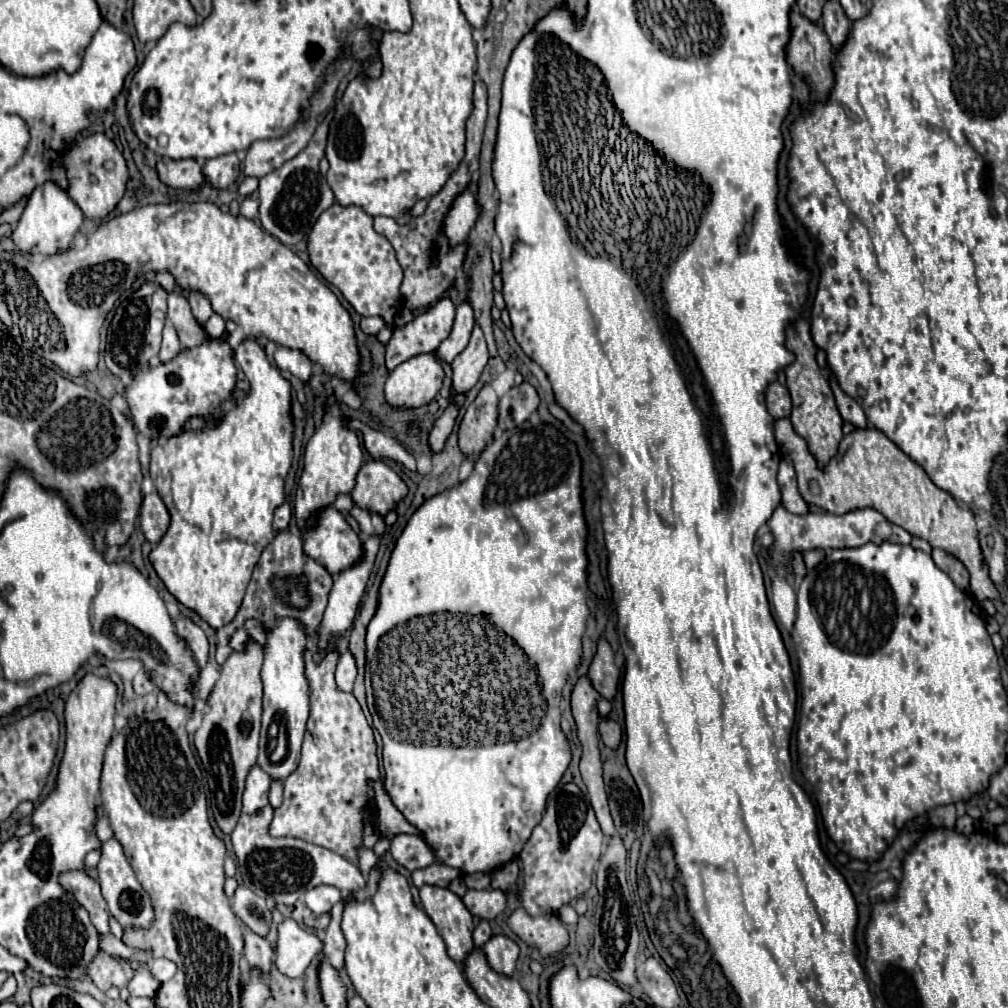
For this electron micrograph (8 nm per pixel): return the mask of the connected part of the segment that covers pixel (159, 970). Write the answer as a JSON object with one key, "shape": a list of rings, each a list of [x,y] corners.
{"shape":[[[156,958],[156,960],[152,962],[150,970],[152,970],[152,974],[154,974],[160,982],[166,982],[166,980],[170,980],[170,978],[174,976],[176,964],[174,964],[172,960],[166,960],[166,958]]]}

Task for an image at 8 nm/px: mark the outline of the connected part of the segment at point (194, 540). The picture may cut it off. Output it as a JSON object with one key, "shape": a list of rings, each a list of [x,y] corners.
{"shape":[[[244,340],[236,348],[234,358],[250,380],[250,396],[234,412],[226,412],[218,426],[190,418],[178,438],[170,438],[164,446],[154,448],[150,462],[150,476],[172,518],[168,532],[150,552],[150,562],[168,592],[214,630],[230,624],[238,614],[258,556],[274,536],[272,516],[284,502],[284,478],[292,464],[290,382],[270,364],[254,340]]]}

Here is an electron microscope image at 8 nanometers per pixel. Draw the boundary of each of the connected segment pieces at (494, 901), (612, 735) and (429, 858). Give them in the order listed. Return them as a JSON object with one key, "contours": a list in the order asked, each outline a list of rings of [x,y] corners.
{"contours":[[[[468,890],[462,898],[472,916],[482,920],[494,920],[506,908],[506,894],[502,890]]],[[[600,718],[598,732],[600,732],[602,742],[604,742],[608,748],[616,748],[616,746],[620,744],[622,730],[620,730],[620,726],[618,726],[614,720],[610,720],[610,718]]],[[[412,834],[394,836],[390,852],[392,852],[394,860],[410,872],[426,868],[434,862],[434,856],[432,856],[430,848],[424,844],[424,840],[420,836],[412,836]]]]}

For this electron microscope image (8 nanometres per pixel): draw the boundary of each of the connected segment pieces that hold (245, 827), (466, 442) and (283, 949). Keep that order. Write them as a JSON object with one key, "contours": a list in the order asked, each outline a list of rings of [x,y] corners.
{"contours":[[[[266,806],[260,814],[242,814],[234,832],[232,846],[236,852],[236,866],[240,870],[240,880],[252,892],[262,892],[272,896],[276,904],[292,906],[304,892],[314,886],[330,884],[336,886],[342,896],[360,890],[366,878],[360,874],[358,866],[346,858],[330,852],[322,846],[298,840],[298,838],[274,838],[270,836],[270,820],[274,818],[274,808]]],[[[486,384],[476,396],[476,400],[468,406],[458,432],[460,448],[468,456],[468,460],[472,460],[470,458],[472,452],[482,452],[484,446],[492,440],[498,416],[496,406],[498,406],[498,396],[490,388],[490,384]]],[[[284,918],[282,924],[278,924],[278,938],[276,938],[276,950],[274,950],[274,958],[272,958],[272,964],[284,974],[284,976],[290,976],[290,978],[300,978],[306,970],[306,966],[310,964],[310,960],[322,952],[322,940],[312,934],[312,932],[306,932],[302,930],[292,918]]]]}

